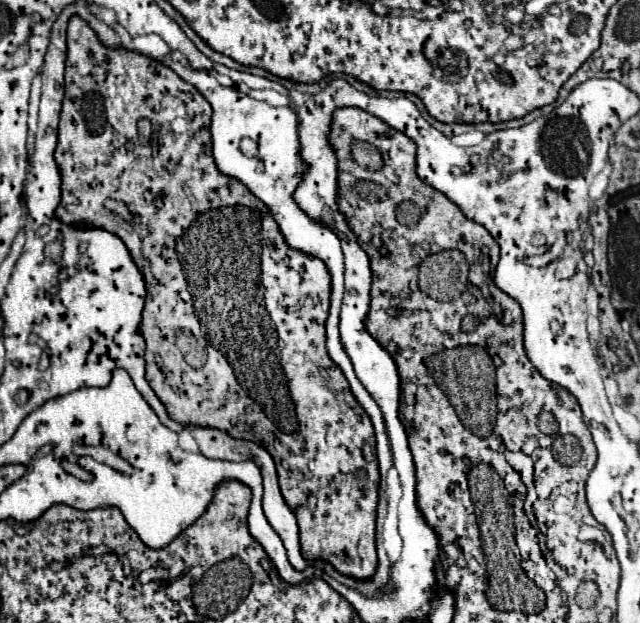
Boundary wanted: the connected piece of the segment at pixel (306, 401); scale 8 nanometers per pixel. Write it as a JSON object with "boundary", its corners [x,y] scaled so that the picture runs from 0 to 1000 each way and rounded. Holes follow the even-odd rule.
{"boundary":[[[113,27],[106,40],[106,95],[103,95],[103,149],[97,159],[97,181],[94,181],[94,204],[91,204],[91,236],[88,236],[88,258],[97,278],[97,323],[88,335],[88,348],[113,364],[122,368],[163,368],[169,374],[184,377],[197,400],[203,403],[209,422],[222,435],[225,422],[234,429],[234,438],[244,451],[244,461],[231,464],[231,480],[225,486],[222,502],[222,522],[219,535],[228,544],[228,599],[231,615],[247,634],[247,640],[256,647],[263,666],[288,682],[322,682],[338,685],[363,701],[388,705],[403,714],[409,714],[431,740],[434,769],[438,769],[438,788],[447,801],[450,814],[459,820],[469,846],[469,878],[472,891],[478,897],[509,897],[519,904],[531,920],[550,923],[556,929],[575,929],[588,917],[588,875],[584,875],[584,849],[588,849],[588,811],[591,811],[591,740],[572,740],[569,734],[569,711],[578,714],[584,724],[584,689],[578,682],[578,669],[566,663],[566,653],[559,644],[553,644],[553,634],[547,631],[547,618],[541,618],[541,605],[528,599],[528,589],[516,573],[509,573],[509,502],[516,493],[516,438],[503,419],[491,413],[478,413],[475,406],[466,406],[463,400],[453,400],[447,387],[441,387],[441,374],[434,374],[434,358],[375,291],[366,291],[363,284],[353,284],[341,278],[334,255],[331,255],[331,226],[328,226],[328,188],[331,175],[328,165],[291,130],[284,130],[266,108],[253,104],[244,95],[225,91],[219,85],[200,82],[200,79],[166,79],[150,53],[125,30]],[[231,191],[238,204],[247,204],[244,223],[247,223],[247,246],[234,246],[234,236],[222,236],[216,230],[216,194]],[[275,191],[291,194],[291,207],[275,210],[269,207],[269,197]],[[166,323],[188,323],[197,329],[203,345],[184,345],[178,339],[166,335]],[[559,756],[569,756],[572,766],[563,769]]]}

